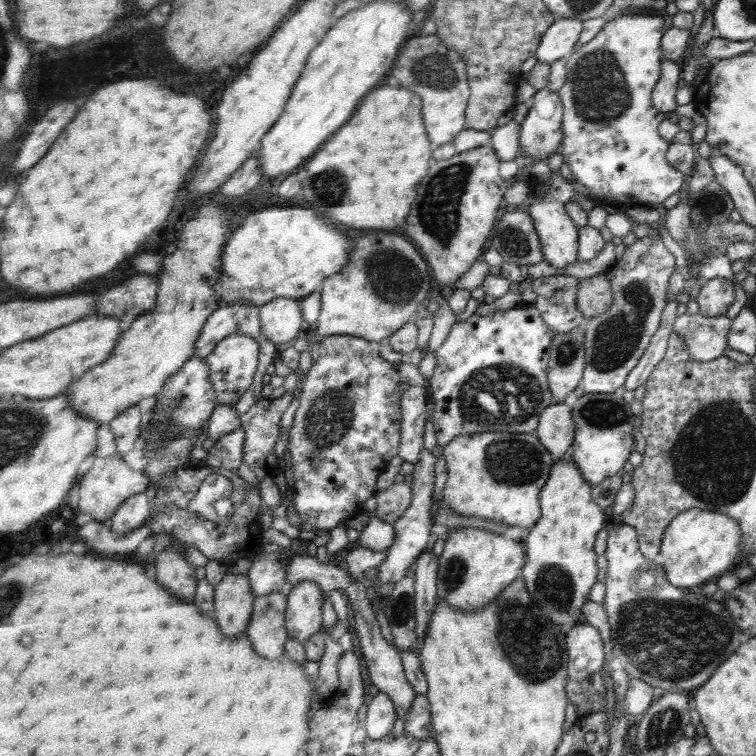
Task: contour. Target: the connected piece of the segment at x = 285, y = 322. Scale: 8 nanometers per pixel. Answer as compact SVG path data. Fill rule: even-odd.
M276 298L261 307L263 334L274 344L286 344L302 336L304 322L308 321L298 300Z

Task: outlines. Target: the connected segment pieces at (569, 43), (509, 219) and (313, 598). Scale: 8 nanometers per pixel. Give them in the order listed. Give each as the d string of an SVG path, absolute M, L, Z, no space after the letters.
M576 18L557 19L540 41L540 48L536 53L537 60L552 64L556 60L567 59L575 50L574 46L580 38L583 23Z
M508 208L490 240L491 246L502 255L503 262L517 264L523 269L545 260L539 233L533 219L522 208Z
M313 581L302 582L289 595L287 628L292 638L306 644L325 627L324 592Z

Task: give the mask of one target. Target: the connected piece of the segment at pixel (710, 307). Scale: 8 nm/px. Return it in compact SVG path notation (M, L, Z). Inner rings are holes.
M712 278L703 284L696 301L699 304L699 313L702 315L724 315L735 299L733 281L728 278Z

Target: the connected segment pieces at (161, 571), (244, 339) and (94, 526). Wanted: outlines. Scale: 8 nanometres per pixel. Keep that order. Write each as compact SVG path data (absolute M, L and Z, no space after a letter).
M173 549L154 559L159 584L172 590L172 594L180 594L184 602L195 604L199 582L196 580L196 570L186 562L184 554L179 549Z
M241 334L228 336L218 344L218 348L207 359L211 367L212 382L215 383L216 392L219 394L219 404L238 406L242 396L254 386L256 372L260 368L260 352L262 343L258 339Z
M151 519L142 526L128 532L126 536L116 534L114 530L107 527L105 522L93 520L76 528L74 531L77 538L85 542L85 546L92 548L94 552L106 557L127 556L130 552L136 552L144 540L148 540L154 534Z

